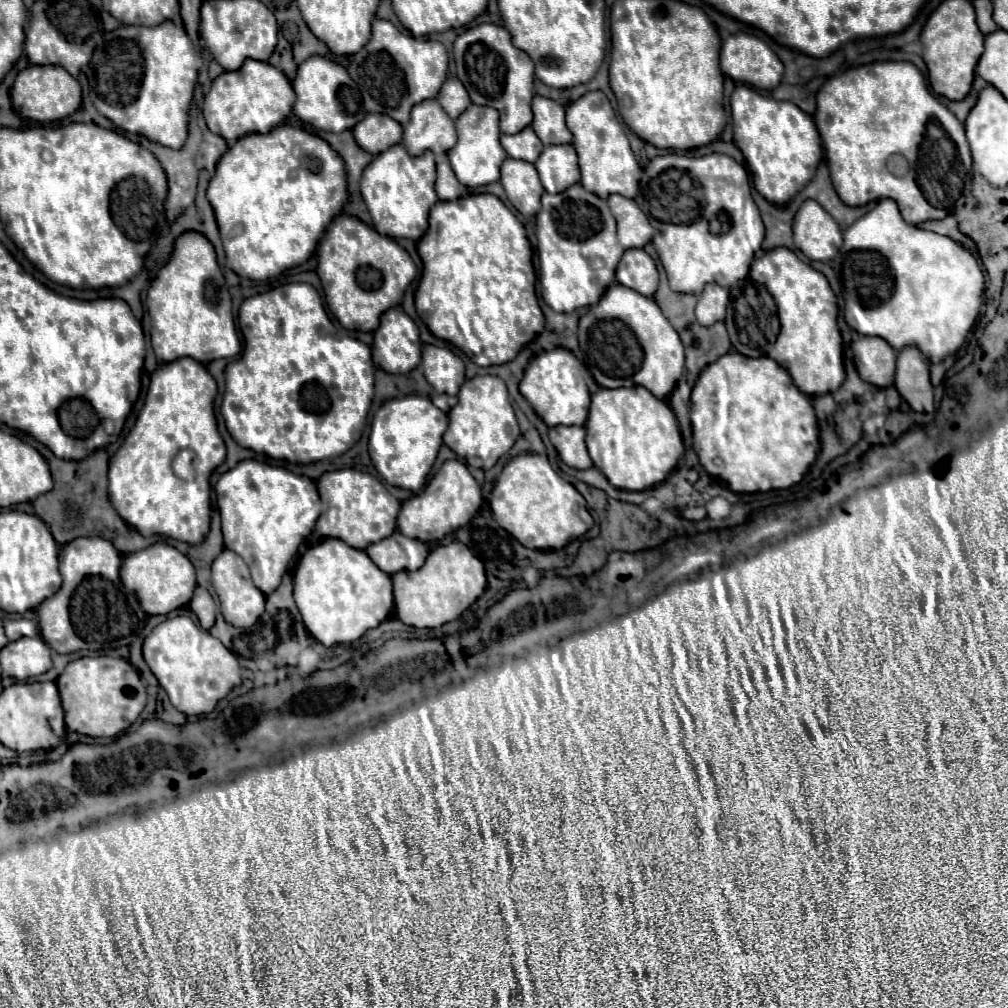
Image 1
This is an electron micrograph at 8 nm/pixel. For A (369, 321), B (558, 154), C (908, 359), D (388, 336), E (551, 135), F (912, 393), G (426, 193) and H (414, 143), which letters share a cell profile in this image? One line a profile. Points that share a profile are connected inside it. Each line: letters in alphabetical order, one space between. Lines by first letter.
A
B
C F
D
E
G
H

